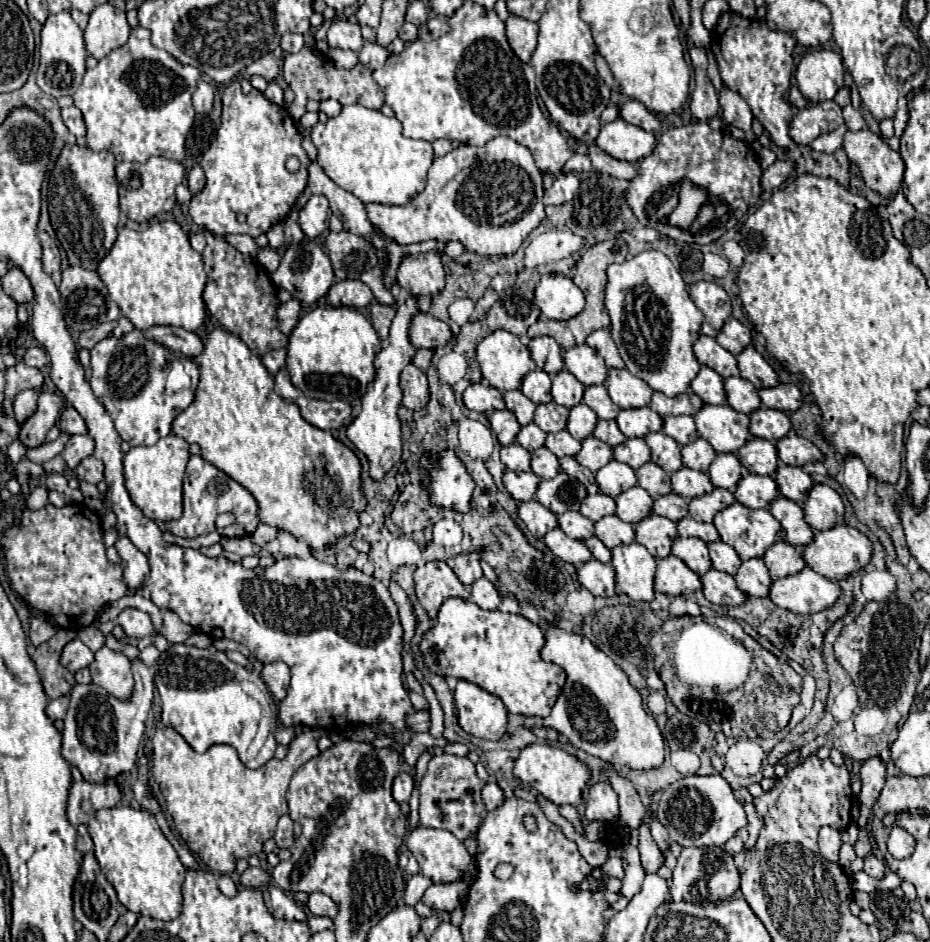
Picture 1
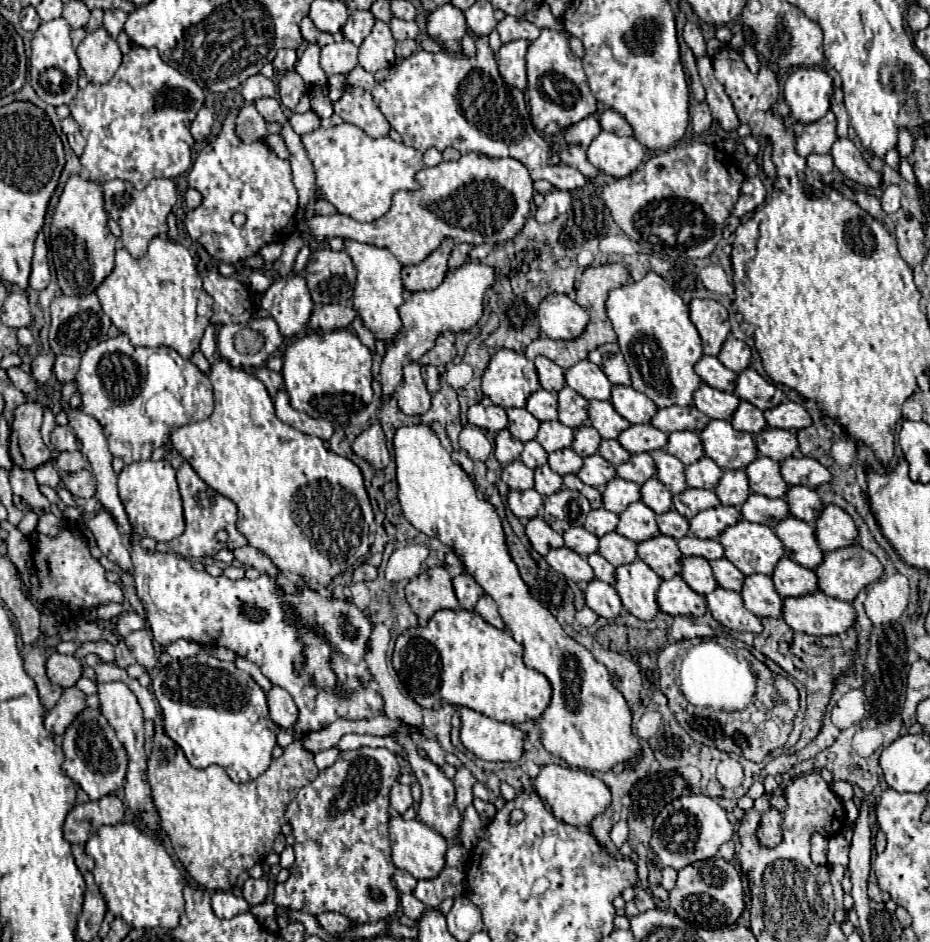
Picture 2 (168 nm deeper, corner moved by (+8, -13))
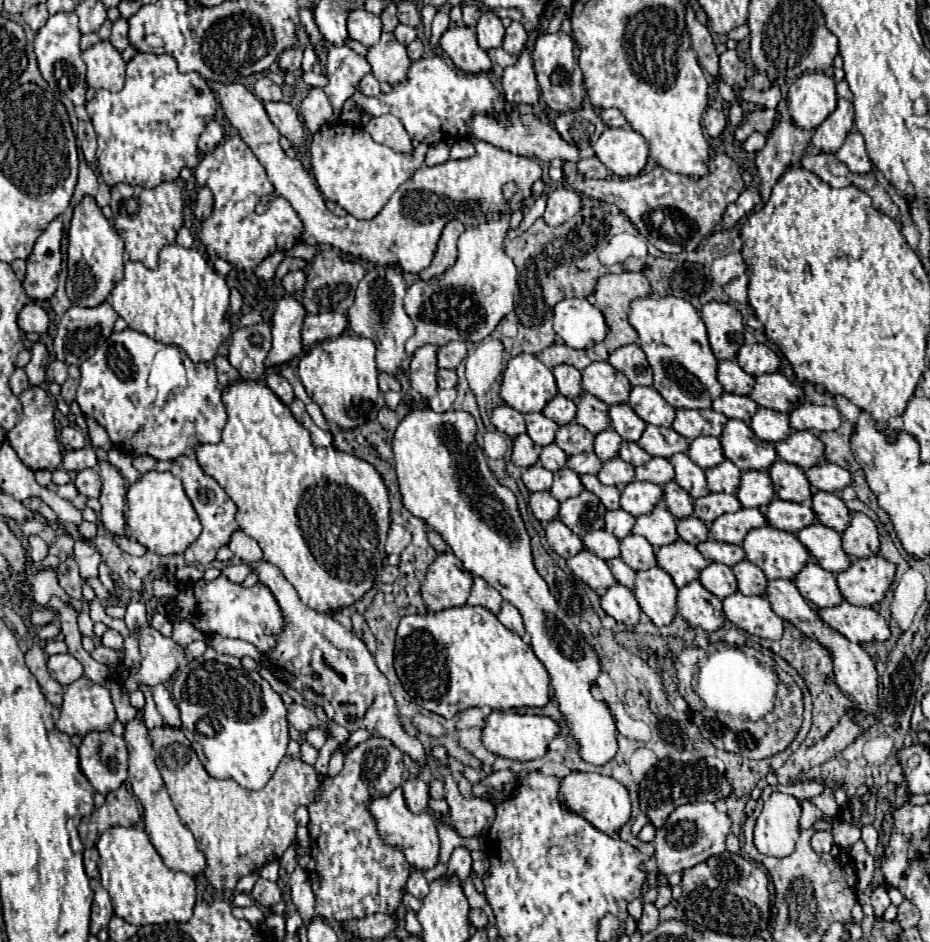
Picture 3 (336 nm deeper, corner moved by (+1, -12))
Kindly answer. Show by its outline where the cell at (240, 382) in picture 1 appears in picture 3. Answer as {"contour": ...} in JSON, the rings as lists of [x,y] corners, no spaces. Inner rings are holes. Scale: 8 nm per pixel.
{"contour":[[[239,380],[223,390],[227,424],[219,444],[199,444],[195,454],[203,472],[217,480],[227,496],[237,504],[241,530],[255,538],[263,550],[263,560],[275,564],[299,592],[301,600],[317,612],[331,612],[359,600],[371,586],[385,560],[385,540],[389,532],[389,498],[377,470],[347,452],[335,448],[315,448],[309,432],[291,416],[265,384]]]}

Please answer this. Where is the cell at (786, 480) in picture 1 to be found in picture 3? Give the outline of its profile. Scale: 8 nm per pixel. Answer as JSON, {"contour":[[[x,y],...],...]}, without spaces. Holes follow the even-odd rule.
{"contour":[[[823,490],[813,492],[811,508],[823,526],[829,526],[837,532],[845,530],[845,526],[849,522],[849,510],[837,494],[823,492]]]}

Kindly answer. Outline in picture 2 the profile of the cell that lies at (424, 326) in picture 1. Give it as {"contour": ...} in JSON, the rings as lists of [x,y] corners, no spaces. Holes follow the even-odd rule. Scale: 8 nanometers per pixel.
{"contour":[[[440,335],[438,341],[436,341],[436,345],[434,345],[426,355],[422,355],[420,365],[444,367],[444,365],[448,365],[454,357],[456,357],[456,347],[454,347],[454,343],[450,343],[446,337]]]}

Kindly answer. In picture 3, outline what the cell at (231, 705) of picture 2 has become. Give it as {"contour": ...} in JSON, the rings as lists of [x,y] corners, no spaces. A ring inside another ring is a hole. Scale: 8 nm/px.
{"contour":[[[211,644],[205,654],[191,660],[185,670],[179,670],[171,682],[171,694],[179,700],[181,712],[181,732],[191,742],[193,750],[201,758],[205,770],[213,778],[233,778],[239,786],[247,790],[261,790],[271,776],[275,774],[281,758],[287,752],[289,734],[287,734],[287,708],[281,702],[281,696],[263,680],[257,672],[245,670],[241,660],[229,654],[219,654]]]}

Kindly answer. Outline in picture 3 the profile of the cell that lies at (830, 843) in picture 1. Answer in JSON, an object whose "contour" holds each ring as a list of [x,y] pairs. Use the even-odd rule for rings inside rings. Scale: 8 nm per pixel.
{"contour":[[[815,832],[813,838],[811,838],[811,848],[817,854],[829,852],[833,848],[833,836],[831,836],[831,832]]]}

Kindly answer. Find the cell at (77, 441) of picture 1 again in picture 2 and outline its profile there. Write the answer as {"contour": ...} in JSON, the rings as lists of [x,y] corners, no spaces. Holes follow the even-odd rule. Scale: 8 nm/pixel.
{"contour":[[[72,451],[72,453],[60,453],[56,459],[56,467],[64,473],[74,473],[74,471],[82,471],[88,467],[86,457],[80,451]]]}

